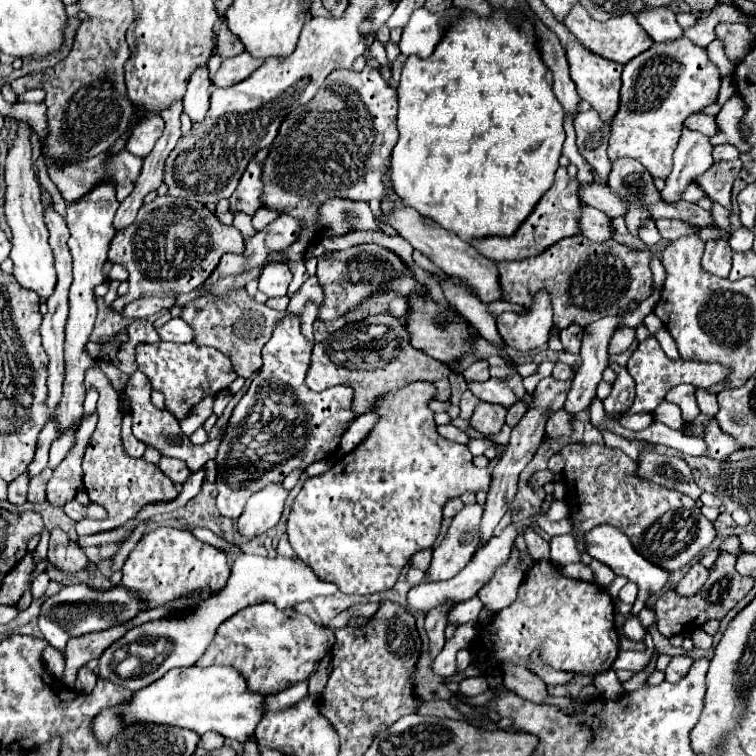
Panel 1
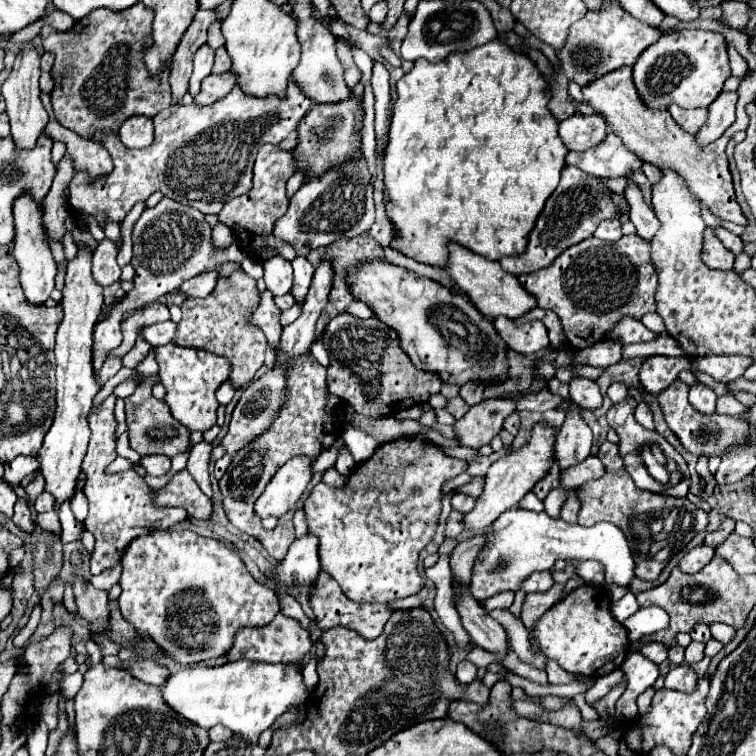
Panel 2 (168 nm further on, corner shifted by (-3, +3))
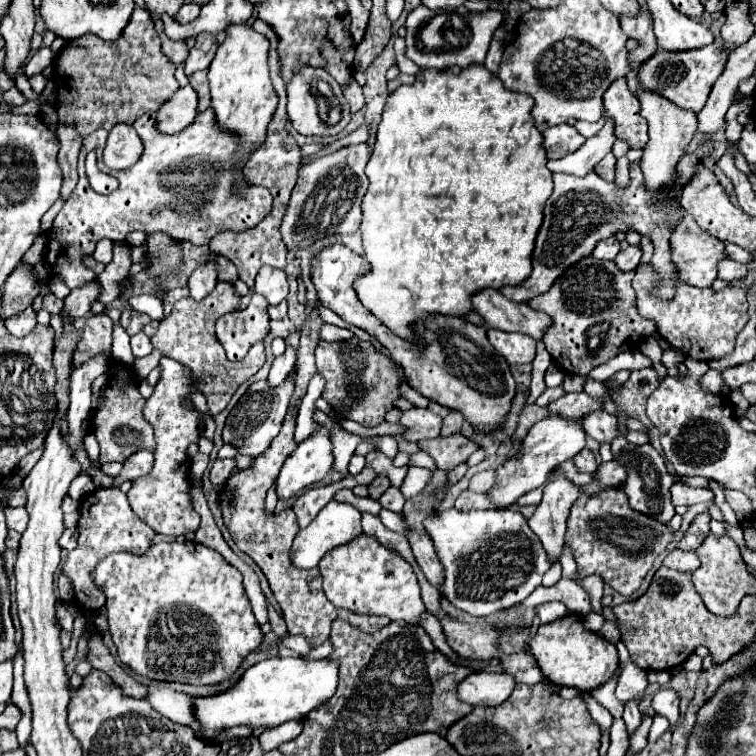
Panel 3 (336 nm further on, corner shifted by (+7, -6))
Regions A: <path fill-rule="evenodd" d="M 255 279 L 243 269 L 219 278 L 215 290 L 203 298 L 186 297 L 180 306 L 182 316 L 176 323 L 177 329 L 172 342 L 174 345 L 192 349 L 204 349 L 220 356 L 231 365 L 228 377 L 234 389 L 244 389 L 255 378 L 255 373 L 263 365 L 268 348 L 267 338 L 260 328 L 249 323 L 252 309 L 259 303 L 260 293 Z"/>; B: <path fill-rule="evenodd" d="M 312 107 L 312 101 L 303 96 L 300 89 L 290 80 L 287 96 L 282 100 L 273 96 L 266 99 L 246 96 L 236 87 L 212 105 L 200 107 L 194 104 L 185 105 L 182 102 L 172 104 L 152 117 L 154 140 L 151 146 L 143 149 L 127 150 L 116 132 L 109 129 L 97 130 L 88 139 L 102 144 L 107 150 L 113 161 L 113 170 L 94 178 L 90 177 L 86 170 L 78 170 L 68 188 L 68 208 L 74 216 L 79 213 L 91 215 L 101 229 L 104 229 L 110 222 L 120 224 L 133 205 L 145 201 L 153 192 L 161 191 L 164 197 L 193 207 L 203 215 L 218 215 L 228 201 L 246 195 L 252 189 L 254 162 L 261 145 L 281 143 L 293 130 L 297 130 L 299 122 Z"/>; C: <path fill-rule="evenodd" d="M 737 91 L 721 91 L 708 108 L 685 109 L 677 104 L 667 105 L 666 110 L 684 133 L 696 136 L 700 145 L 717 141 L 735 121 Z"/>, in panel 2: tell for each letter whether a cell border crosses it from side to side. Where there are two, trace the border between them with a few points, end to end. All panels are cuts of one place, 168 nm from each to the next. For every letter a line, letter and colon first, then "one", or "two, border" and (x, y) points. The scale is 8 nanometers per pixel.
A: one
B: one
C: two, border (708, 108), (706, 119), (696, 133), (696, 136)

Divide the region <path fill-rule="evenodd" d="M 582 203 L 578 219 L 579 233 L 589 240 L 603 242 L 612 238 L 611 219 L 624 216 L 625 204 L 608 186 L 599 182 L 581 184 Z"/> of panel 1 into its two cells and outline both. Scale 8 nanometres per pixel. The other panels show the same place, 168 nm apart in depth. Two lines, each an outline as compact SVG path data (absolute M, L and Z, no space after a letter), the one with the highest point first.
M599 182L580 183L579 197L582 205L596 208L610 219L625 214L625 204L620 197L615 192L611 192L608 186L603 186Z
M582 205L578 219L579 233L589 240L603 242L612 238L611 219L591 206Z

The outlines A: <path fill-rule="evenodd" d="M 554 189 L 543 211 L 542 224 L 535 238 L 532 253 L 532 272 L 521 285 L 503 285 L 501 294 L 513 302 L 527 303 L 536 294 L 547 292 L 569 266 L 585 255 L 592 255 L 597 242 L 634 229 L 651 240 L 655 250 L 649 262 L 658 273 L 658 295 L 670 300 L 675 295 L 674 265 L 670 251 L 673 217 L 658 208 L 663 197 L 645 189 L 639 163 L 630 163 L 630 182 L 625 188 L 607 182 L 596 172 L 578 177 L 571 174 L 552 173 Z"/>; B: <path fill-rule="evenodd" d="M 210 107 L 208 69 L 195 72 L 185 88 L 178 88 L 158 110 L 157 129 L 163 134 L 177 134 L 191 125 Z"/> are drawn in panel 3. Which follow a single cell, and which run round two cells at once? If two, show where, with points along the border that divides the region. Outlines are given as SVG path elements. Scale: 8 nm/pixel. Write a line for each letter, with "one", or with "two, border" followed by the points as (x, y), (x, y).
A: one
B: two, border (188, 84), (196, 91), (199, 101), (198, 110), (200, 112)

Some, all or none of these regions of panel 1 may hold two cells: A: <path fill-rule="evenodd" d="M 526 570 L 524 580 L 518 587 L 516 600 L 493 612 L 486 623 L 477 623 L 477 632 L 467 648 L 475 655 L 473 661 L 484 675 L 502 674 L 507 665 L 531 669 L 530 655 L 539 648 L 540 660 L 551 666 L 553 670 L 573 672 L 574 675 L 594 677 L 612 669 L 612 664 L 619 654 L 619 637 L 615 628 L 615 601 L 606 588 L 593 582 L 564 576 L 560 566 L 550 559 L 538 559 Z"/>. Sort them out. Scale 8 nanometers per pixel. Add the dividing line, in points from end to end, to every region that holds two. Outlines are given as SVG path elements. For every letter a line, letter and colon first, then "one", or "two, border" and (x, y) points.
A: one

